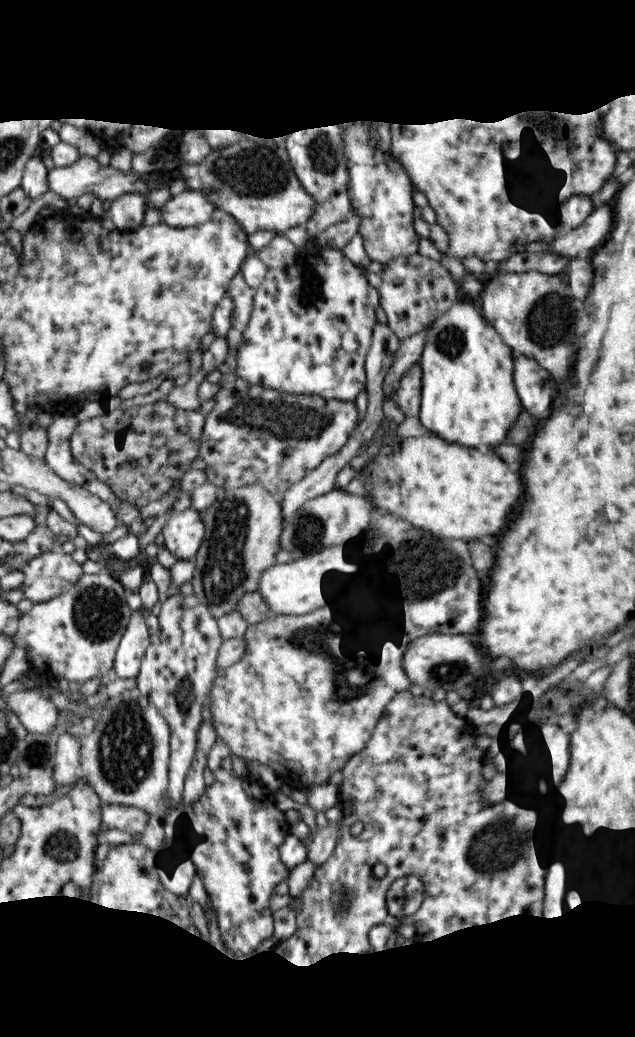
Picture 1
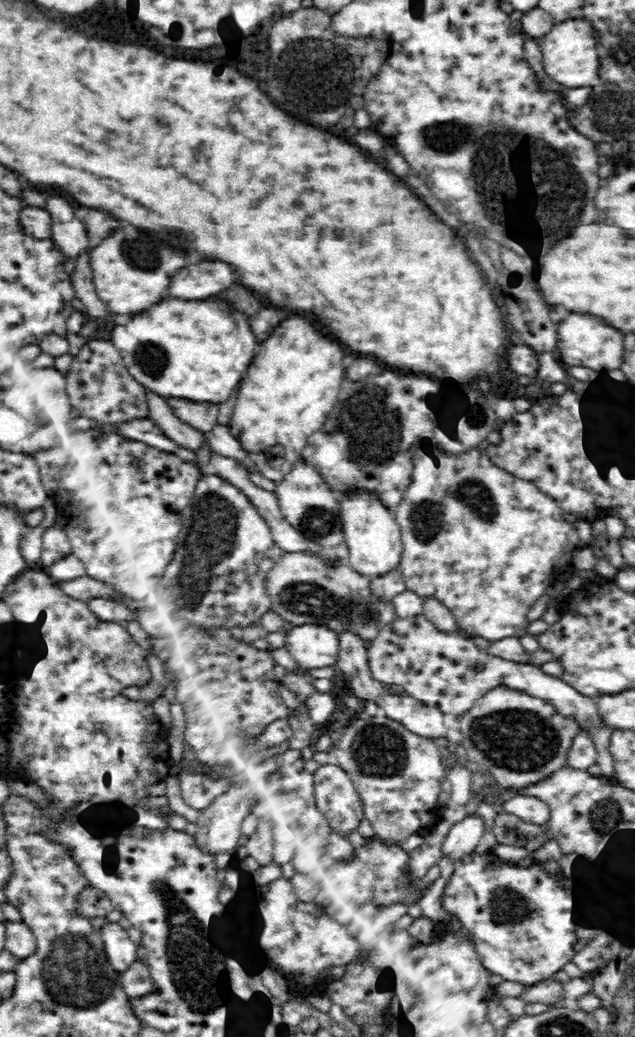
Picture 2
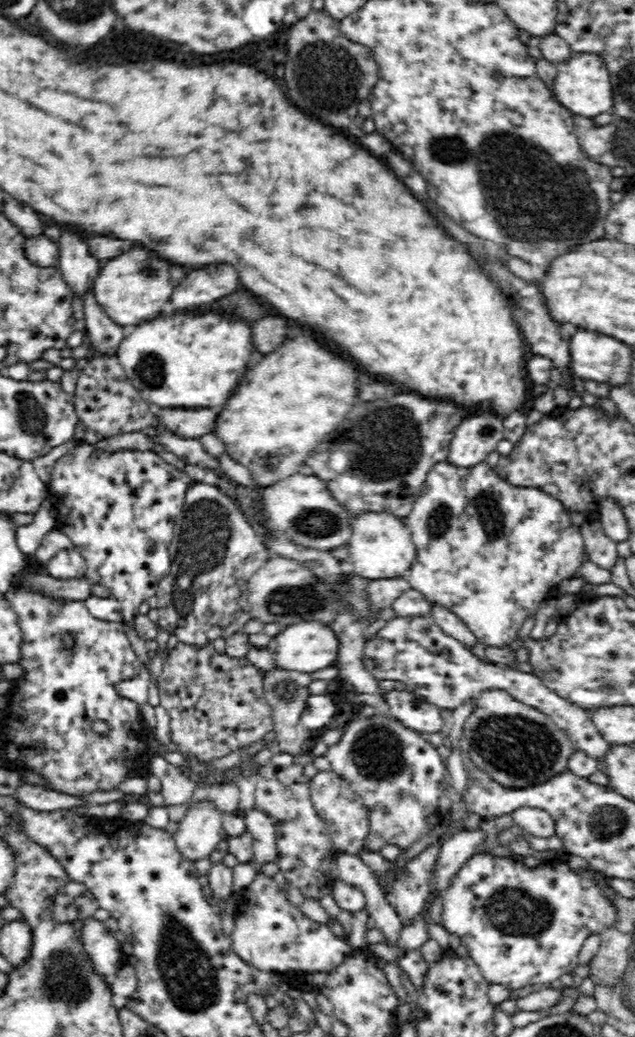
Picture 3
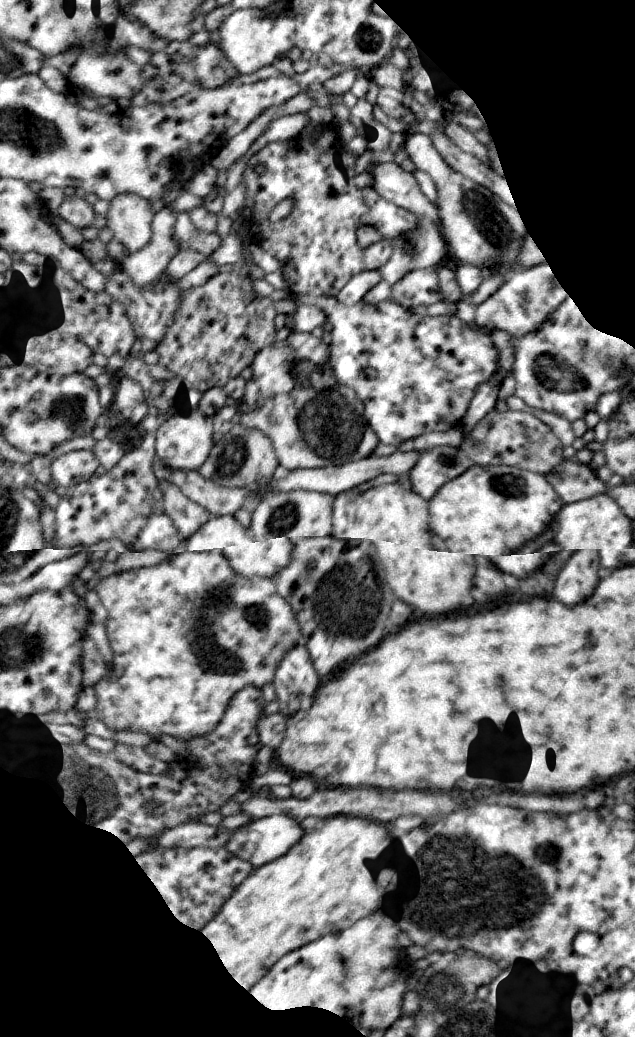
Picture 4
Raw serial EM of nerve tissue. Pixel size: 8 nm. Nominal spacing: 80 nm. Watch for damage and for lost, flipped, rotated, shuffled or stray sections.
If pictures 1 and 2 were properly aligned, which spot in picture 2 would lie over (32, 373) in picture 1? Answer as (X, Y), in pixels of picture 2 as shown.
(127, 783)

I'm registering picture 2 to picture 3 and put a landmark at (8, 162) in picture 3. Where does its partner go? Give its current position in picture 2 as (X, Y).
(0, 134)

